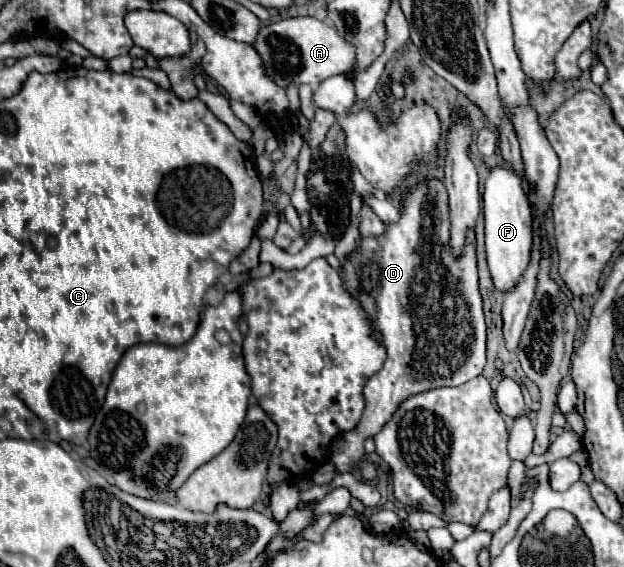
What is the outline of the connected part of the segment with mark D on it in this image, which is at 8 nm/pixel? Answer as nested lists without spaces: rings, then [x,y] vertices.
[[[431,179],[429,183],[419,183],[411,189],[409,197],[403,203],[399,223],[387,225],[383,237],[365,237],[361,239],[359,249],[355,249],[349,259],[343,263],[341,277],[345,287],[353,297],[357,297],[363,309],[371,315],[375,329],[381,333],[381,341],[387,347],[387,361],[375,377],[365,385],[365,413],[355,431],[345,433],[335,441],[331,459],[337,465],[337,471],[351,471],[353,465],[363,457],[365,437],[375,437],[379,429],[393,417],[395,409],[411,395],[423,393],[435,387],[451,387],[467,383],[469,379],[481,375],[485,367],[485,317],[477,283],[477,259],[475,259],[475,233],[467,241],[467,253],[459,261],[451,261],[451,253],[445,251],[449,237],[447,221],[447,189],[441,181]]]

